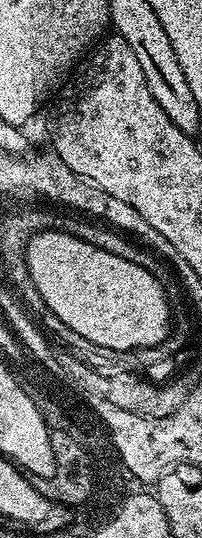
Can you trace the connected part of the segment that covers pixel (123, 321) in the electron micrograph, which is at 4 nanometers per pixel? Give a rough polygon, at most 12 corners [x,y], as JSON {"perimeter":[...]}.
{"perimeter":[[70,233],[23,248],[32,291],[113,351],[170,335],[149,268]]}

